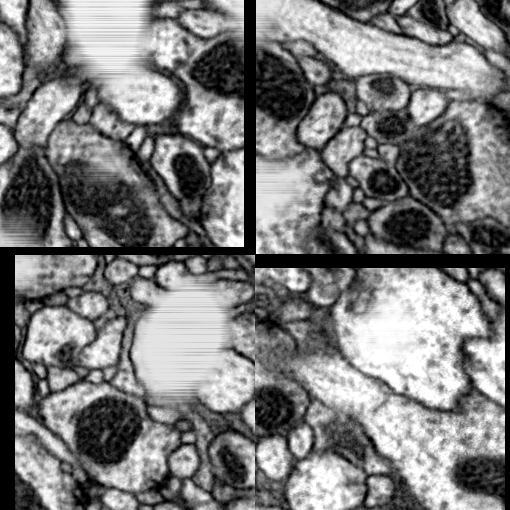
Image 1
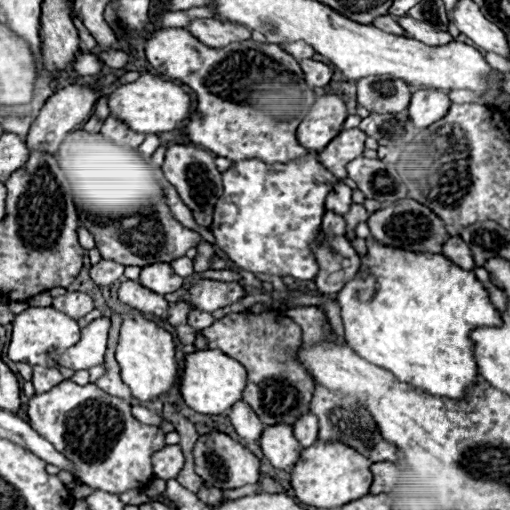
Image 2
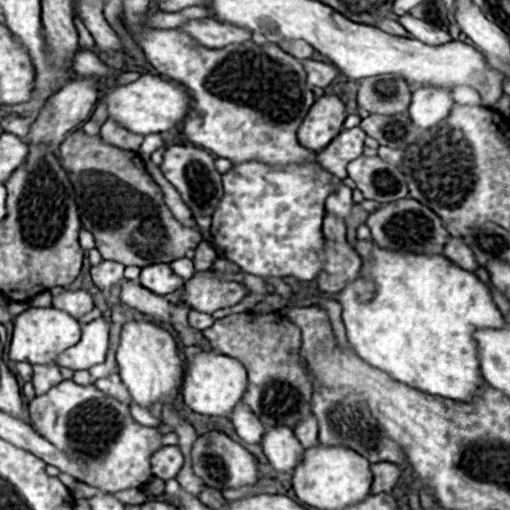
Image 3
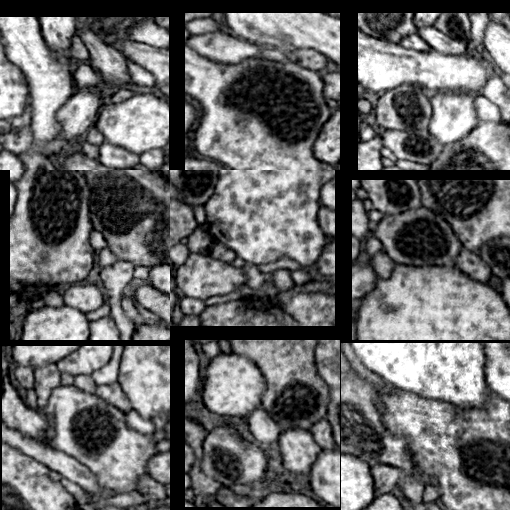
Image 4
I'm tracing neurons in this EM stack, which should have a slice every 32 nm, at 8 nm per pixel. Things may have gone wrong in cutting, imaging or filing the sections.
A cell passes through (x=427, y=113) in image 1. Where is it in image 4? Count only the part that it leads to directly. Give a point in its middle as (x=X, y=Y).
(x=453, y=115)

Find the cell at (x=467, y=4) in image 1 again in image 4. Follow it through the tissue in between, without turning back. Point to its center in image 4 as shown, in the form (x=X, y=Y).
(x=509, y=54)

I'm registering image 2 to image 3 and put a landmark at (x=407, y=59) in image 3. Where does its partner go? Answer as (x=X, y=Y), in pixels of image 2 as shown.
(x=407, y=59)

